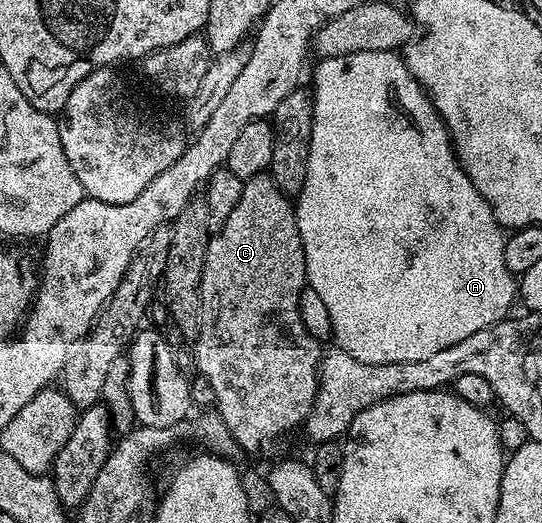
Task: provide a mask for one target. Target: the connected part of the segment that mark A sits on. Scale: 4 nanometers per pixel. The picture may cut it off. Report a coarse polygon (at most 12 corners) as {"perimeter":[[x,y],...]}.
{"perimeter":[[404,56],[316,63],[295,212],[336,348],[510,316],[506,230]]}

